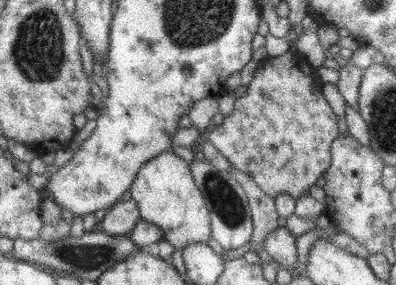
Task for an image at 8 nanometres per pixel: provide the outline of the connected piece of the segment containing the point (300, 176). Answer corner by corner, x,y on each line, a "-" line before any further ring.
289,50
282,54
282,56
268,56
256,66
254,79
247,86
246,96
236,98
234,111
230,115
221,118
221,121
217,123
214,129
208,134
208,141
210,141
229,160
231,165
234,165
243,173
248,174
252,180
255,180
258,183
259,188
273,199
280,193
292,195
292,198
295,198
295,200
300,198
300,196
306,196
309,194
310,187
316,184
316,180
318,180
320,176
326,175
325,172
331,165
331,144
340,133
340,130
338,129
338,121
336,120
337,114
332,110
332,107
328,102
326,102
322,87
323,82
320,81
317,70
308,64
308,61
300,51

